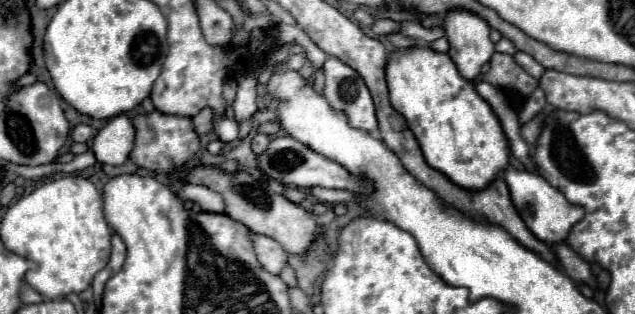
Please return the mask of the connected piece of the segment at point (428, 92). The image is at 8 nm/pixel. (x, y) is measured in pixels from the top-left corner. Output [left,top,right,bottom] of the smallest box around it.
[387,45,511,189]

